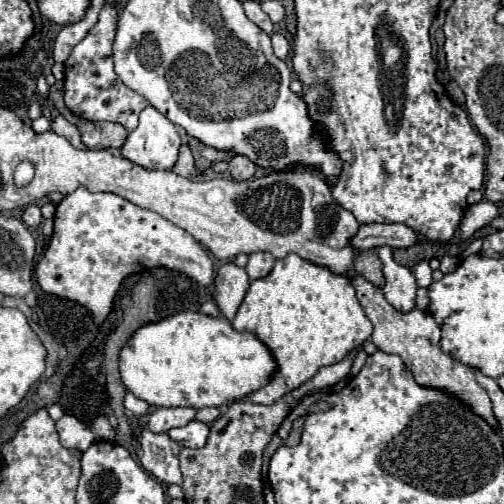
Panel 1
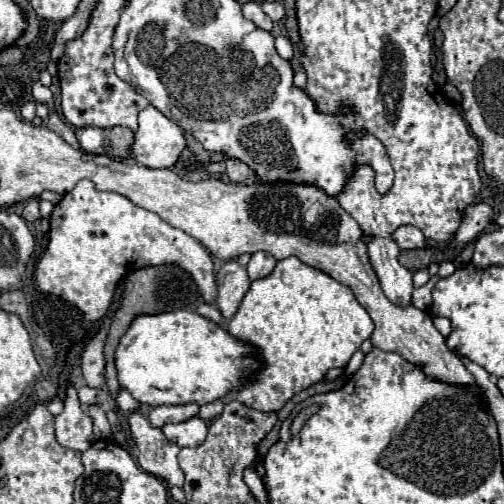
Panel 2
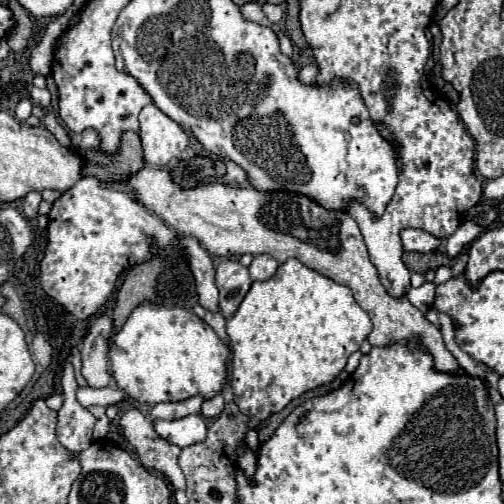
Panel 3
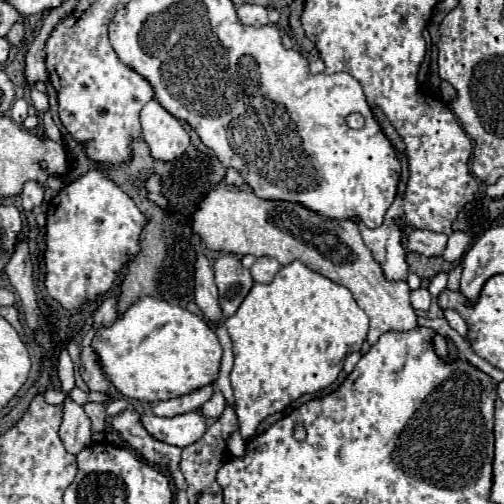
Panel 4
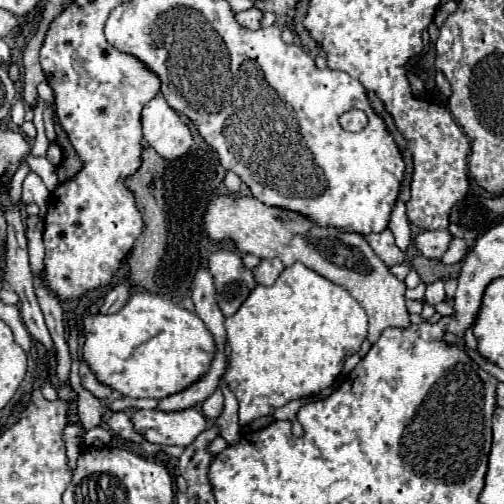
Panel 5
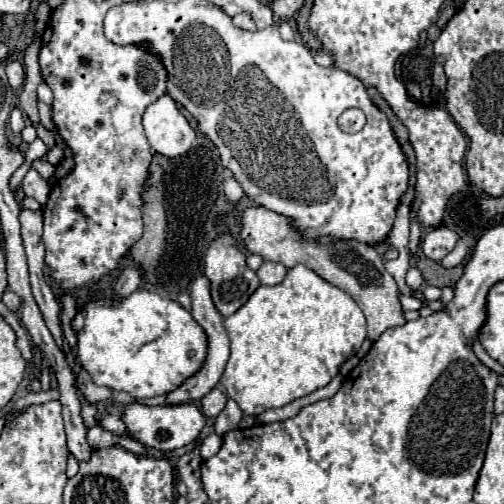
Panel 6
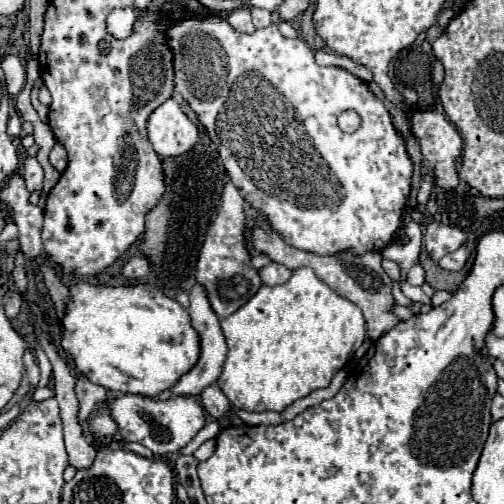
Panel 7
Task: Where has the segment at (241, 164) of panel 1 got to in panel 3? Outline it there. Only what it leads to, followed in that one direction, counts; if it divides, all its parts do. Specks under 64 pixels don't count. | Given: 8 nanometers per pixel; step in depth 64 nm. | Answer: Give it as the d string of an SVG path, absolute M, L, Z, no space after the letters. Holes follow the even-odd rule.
M226 162L226 182L232 186L240 186L248 180L246 170L240 168L236 162Z

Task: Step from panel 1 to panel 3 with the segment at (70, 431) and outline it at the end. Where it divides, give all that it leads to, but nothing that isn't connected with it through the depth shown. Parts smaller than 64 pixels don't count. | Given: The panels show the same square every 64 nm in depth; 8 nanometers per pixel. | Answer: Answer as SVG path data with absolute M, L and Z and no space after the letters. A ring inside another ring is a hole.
M66 362L64 374L62 374L62 390L64 390L64 406L58 410L58 424L56 424L56 436L58 442L72 450L82 452L92 444L92 428L94 428L94 416L80 406L76 400L78 384L74 380L72 364Z

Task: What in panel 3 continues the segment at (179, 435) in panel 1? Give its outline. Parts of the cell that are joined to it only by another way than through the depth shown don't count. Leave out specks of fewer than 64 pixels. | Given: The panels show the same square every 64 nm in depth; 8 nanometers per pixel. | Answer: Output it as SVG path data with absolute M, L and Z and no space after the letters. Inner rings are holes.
M192 414L180 420L158 420L154 422L156 432L180 448L206 440L206 420L200 414Z

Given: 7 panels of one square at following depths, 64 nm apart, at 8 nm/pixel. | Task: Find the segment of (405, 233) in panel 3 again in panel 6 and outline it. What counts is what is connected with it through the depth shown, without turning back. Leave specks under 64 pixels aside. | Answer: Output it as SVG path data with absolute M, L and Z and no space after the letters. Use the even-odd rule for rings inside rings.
M440 226L424 232L420 246L424 256L428 256L430 260L442 260L456 246L456 240L458 240L456 232L452 232L446 226Z

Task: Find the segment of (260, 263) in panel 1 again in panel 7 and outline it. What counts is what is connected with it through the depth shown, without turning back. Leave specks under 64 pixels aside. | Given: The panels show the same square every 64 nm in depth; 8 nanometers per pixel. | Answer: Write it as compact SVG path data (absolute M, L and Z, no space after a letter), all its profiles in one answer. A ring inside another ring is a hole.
M270 262L268 266L264 266L262 270L258 270L258 274L260 274L260 278L262 278L262 282L264 282L266 286L284 284L284 282L292 276L292 272L290 272L286 266L276 264L276 262Z

